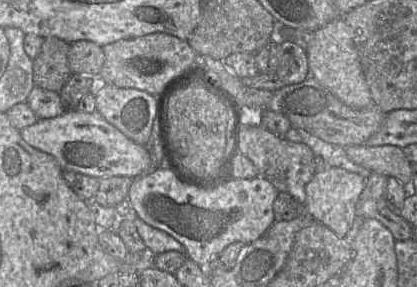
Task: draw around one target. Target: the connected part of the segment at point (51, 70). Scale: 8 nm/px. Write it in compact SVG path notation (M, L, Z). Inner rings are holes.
M57 37L44 38L39 55L33 60L34 85L60 92L72 76L68 63L70 44Z

